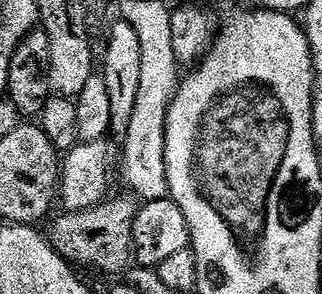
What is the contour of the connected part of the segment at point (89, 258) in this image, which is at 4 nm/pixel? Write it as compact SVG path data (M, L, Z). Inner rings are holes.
M105 198L104 202L81 211L60 213L52 223L50 242L58 254L73 265L97 267L100 271L129 270L133 262L132 222L136 219L137 204L128 199Z

